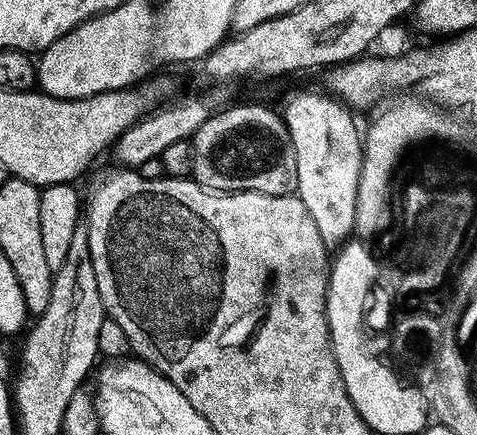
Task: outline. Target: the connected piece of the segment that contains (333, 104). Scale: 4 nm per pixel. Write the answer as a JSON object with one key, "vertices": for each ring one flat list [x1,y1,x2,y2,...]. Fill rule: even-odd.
{"vertices":[[306,89,303,93,290,93,282,101,280,116,286,123,286,130,292,143,292,151,296,151,296,179,298,188,296,196,308,207,308,215,316,223,322,233,322,240,333,242,334,225,349,226,352,221,352,206,358,190,358,172,362,166,362,146,364,144,360,125,354,122,355,114,329,92,317,93,314,89]]}

